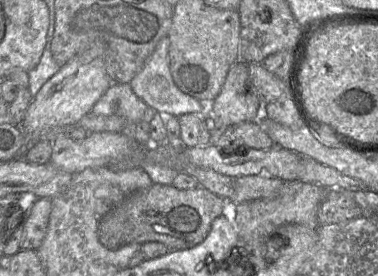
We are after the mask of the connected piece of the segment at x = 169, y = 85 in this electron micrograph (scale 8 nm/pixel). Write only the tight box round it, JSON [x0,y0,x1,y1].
[130,35,203,117]

